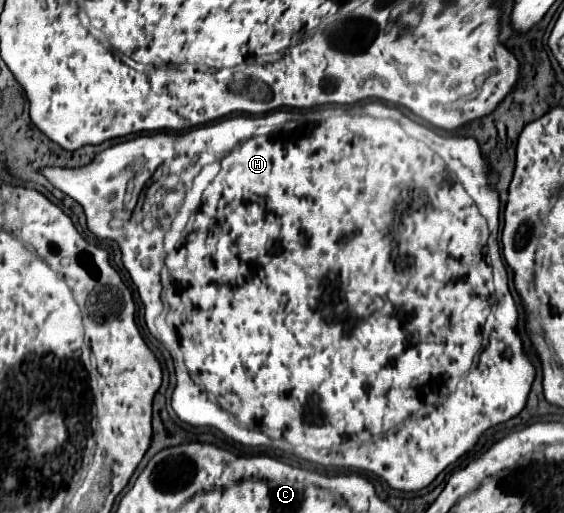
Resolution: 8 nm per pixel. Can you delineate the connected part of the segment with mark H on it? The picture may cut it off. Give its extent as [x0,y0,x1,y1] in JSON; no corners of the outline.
[41,100,535,492]

